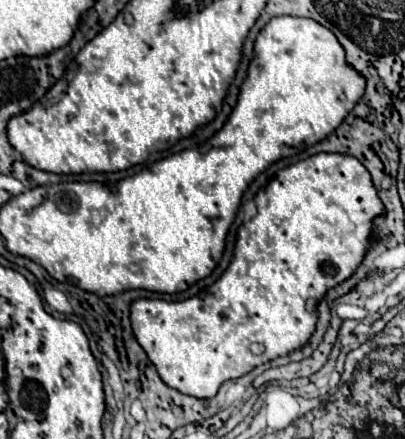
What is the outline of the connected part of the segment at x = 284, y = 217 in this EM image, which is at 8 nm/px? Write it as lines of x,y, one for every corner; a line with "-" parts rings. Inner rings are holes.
316,154
316,156
310,156
306,160
300,160
292,166
288,166
288,168
280,170
276,174
276,178
256,194
254,202
256,202
258,214
238,228
232,262
226,268
226,272
220,276
220,280
216,280
212,284
212,290
204,292
204,298
192,296
188,300
182,300
182,302
166,302
166,300
158,300
158,298
140,298
140,300
134,300
130,304
130,322
132,322
132,330
134,330
138,344
144,348
150,362
156,366
158,376
170,388
174,388
182,394
188,394
188,396
194,396
194,398
212,398
212,396
216,396
220,384
224,384
226,380
240,378
240,376
248,374
252,368
266,364
268,360
274,360
278,356
286,356
288,352
302,348
304,342
308,342
308,338
312,336
312,332
316,328
316,320
318,320
316,306
318,306
320,298
326,294
328,288
344,282
356,270
356,266
364,258
364,250
368,250
368,234
372,232
372,218
376,214
384,214
384,206
382,206
382,202
380,202
380,198
378,198
378,194
372,186
372,178
370,178
368,170
354,156
346,156
346,154
-
252,344
260,344
262,352
254,354
250,350

